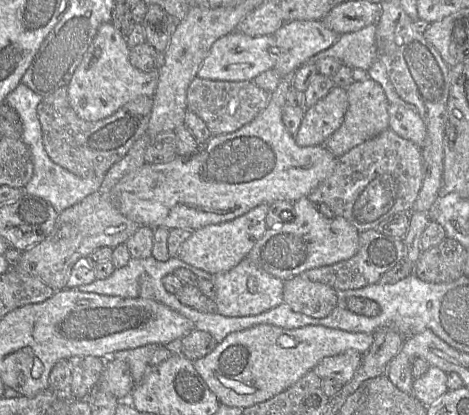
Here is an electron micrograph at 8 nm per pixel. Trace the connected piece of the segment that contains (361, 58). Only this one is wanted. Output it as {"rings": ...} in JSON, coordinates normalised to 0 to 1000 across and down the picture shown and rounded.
{"rings":[[[802,58],[765,75],[729,82],[699,118],[674,130],[659,149],[708,137],[751,166],[785,171],[804,145]]]}

